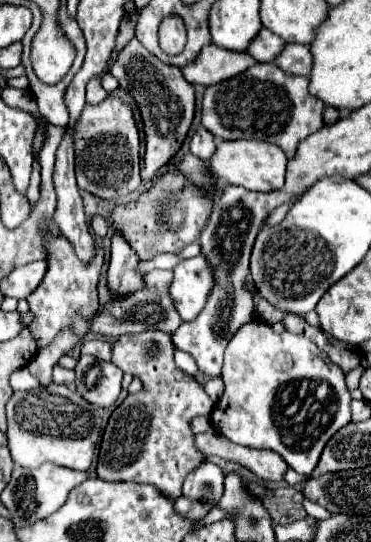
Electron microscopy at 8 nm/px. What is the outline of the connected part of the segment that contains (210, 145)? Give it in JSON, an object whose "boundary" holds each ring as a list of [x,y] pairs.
{"boundary":[[[201,126],[191,138],[191,154],[195,154],[197,158],[203,158],[203,160],[209,160],[215,154],[215,150],[217,150],[215,136]]]}

